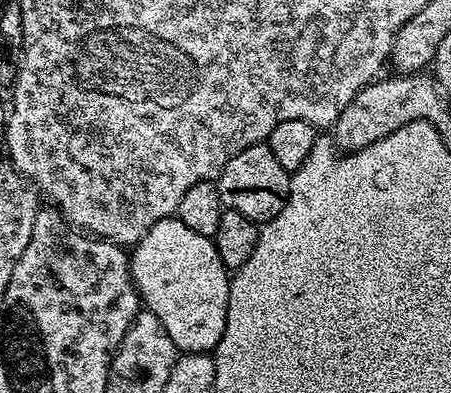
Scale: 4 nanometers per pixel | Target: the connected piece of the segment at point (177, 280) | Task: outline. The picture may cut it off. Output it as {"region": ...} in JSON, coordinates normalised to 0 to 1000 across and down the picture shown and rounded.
{"region":[[[395,552],[350,560],[315,601],[315,611],[290,628],[293,720],[310,748],[317,786],[330,789],[368,835],[368,855],[386,865],[392,893],[410,901],[459,901],[477,893],[492,845],[501,845],[501,784],[510,774],[510,687],[492,672],[477,613],[424,580],[412,580]]]}

